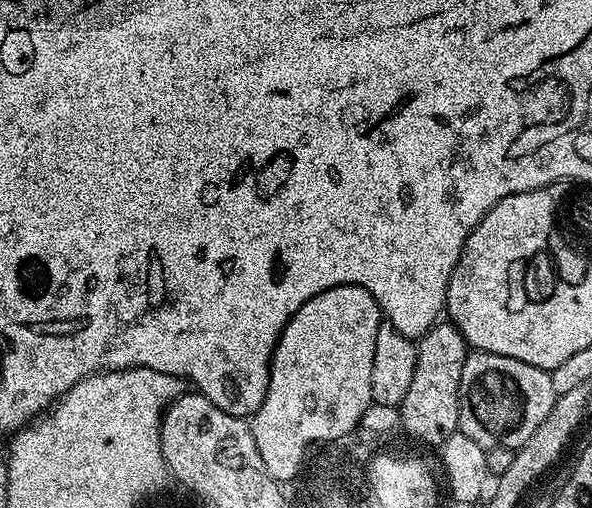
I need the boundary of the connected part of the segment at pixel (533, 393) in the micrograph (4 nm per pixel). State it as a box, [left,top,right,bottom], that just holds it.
[458,349,556,448]

